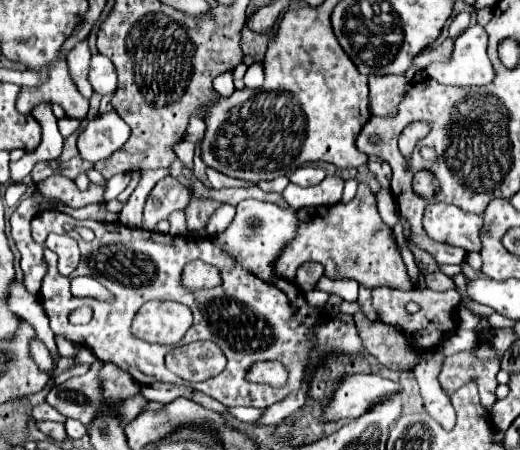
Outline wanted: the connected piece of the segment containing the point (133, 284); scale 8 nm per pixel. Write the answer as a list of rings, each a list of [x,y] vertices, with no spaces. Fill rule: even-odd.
[[[242,200],[236,206],[236,216],[232,224],[214,238],[198,238],[198,236],[172,236],[158,234],[144,228],[128,228],[118,222],[94,222],[94,220],[76,220],[70,214],[58,210],[44,210],[32,220],[32,238],[38,244],[46,242],[50,232],[62,234],[64,224],[88,226],[94,230],[96,238],[92,242],[84,242],[76,236],[82,258],[74,274],[60,276],[58,272],[58,256],[44,248],[44,258],[48,262],[48,272],[44,276],[40,288],[40,302],[44,306],[46,316],[50,318],[50,328],[56,336],[64,336],[70,342],[92,348],[92,352],[100,360],[112,360],[116,366],[126,370],[136,382],[152,384],[152,382],[174,382],[184,384],[176,374],[172,374],[164,366],[164,356],[172,350],[170,346],[148,344],[130,334],[130,322],[136,310],[150,300],[174,300],[192,308],[194,322],[188,334],[178,342],[178,346],[190,344],[194,340],[210,340],[220,346],[226,354],[228,364],[226,370],[200,384],[188,384],[196,390],[220,400],[224,406],[254,406],[266,408],[278,400],[282,400],[290,390],[296,390],[304,372],[304,354],[310,344],[310,326],[316,322],[316,314],[320,310],[306,304],[300,294],[296,308],[288,302],[286,292],[282,292],[276,284],[284,280],[272,274],[272,264],[278,258],[280,250],[294,238],[296,234],[296,210],[282,210],[276,204],[262,200]],[[190,260],[202,260],[216,266],[222,274],[222,284],[218,288],[210,288],[210,292],[188,292],[180,286],[182,268]],[[76,276],[96,278],[104,288],[114,294],[114,302],[98,302],[94,298],[78,298],[70,292],[70,282]],[[78,306],[90,306],[94,310],[92,320],[86,326],[72,326],[68,322],[68,314]],[[298,312],[306,324],[302,324],[296,316]],[[274,360],[286,366],[288,382],[286,388],[270,388],[266,384],[248,382],[246,374],[256,362]]]

